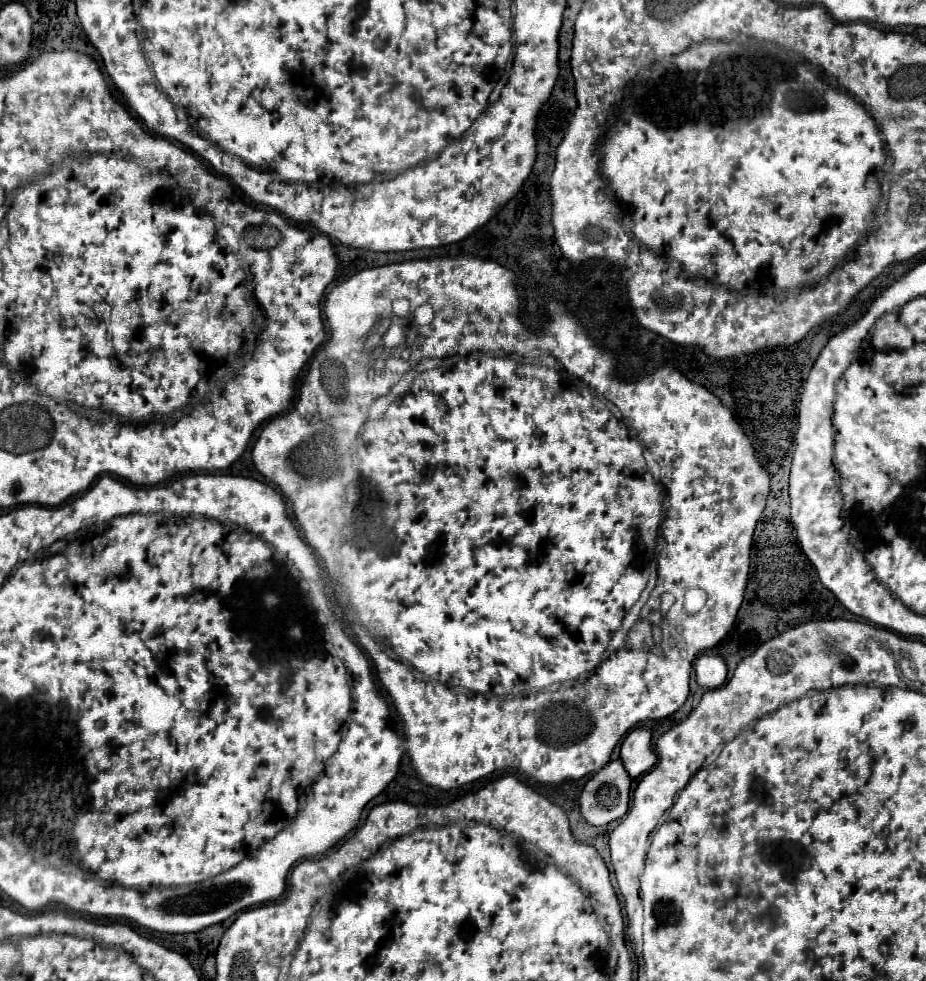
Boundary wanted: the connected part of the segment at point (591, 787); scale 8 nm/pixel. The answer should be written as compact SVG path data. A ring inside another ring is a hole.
M621 760L607 762L585 784L579 806L581 816L593 826L605 826L625 816L629 808L631 778Z

